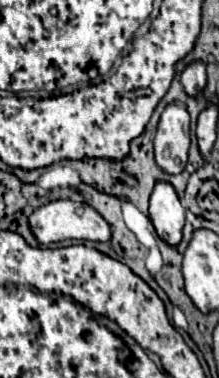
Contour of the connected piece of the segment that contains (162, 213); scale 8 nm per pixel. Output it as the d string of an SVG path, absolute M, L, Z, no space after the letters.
M156 182L150 196L150 220L160 240L170 246L178 246L182 242L184 218L186 210L182 208L174 188L166 182Z

